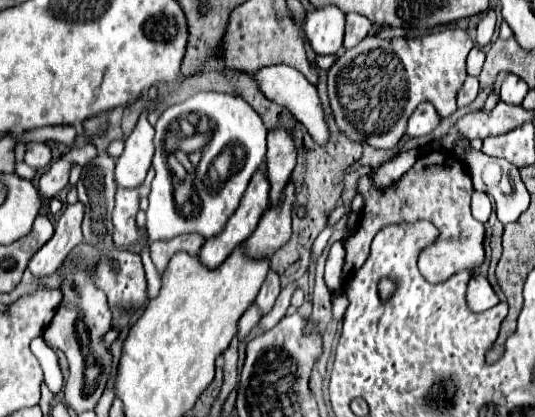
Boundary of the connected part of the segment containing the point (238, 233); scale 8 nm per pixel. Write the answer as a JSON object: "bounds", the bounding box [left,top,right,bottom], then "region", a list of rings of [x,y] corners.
{"bounds":[199,170,269,268],"region":[[[257,170],[233,218],[217,236],[209,238],[203,244],[199,254],[201,264],[207,268],[217,268],[219,264],[223,264],[223,260],[233,252],[233,248],[253,234],[259,218],[267,208],[269,208],[269,180],[263,170]]]}

